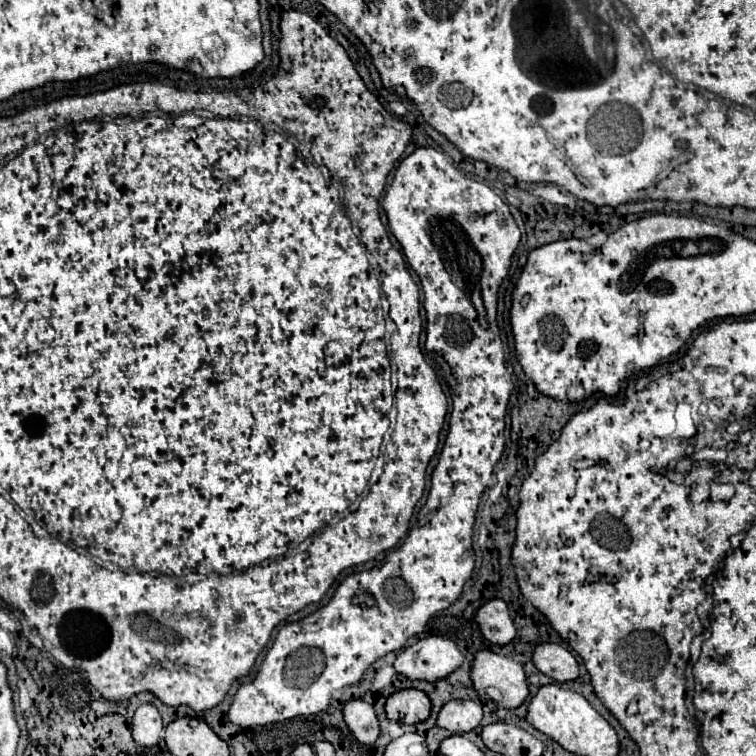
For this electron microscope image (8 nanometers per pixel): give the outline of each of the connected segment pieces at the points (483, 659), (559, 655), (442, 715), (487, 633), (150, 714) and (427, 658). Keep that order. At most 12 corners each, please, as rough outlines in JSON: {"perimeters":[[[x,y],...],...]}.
{"perimeters":[[[488,649],[474,655],[470,677],[502,693],[500,705],[516,709],[528,695],[522,665]],[[540,643],[532,663],[550,679],[578,677],[576,657],[558,643]],[[470,699],[442,705],[438,727],[452,733],[472,731],[482,705]],[[502,599],[474,615],[482,635],[496,645],[514,639],[516,627]],[[140,705],[132,721],[132,739],[154,747],[164,735],[158,709]],[[444,637],[406,647],[394,669],[408,679],[436,681],[464,655]]]}

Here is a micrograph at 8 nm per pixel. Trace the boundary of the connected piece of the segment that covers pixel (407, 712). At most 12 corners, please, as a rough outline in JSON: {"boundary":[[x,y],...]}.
{"boundary":[[400,689],[384,709],[390,721],[420,723],[430,715],[424,691]]}

